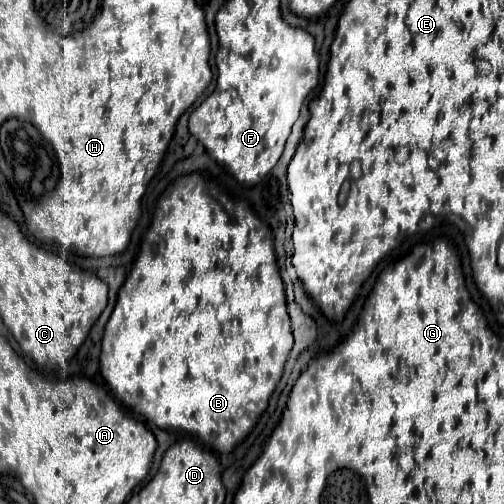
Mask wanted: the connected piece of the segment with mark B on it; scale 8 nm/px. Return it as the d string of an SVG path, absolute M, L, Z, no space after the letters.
M188 174L178 178L158 200L152 224L146 232L146 238L142 242L142 254L130 272L126 284L118 292L116 308L104 328L102 336L102 352L100 352L100 372L110 386L112 394L132 412L144 416L148 422L154 422L162 430L186 430L194 436L198 436L208 448L220 454L232 452L254 428L260 412L266 410L268 400L278 386L282 378L282 370L288 358L288 352L292 350L292 328L286 308L286 296L284 296L284 284L280 278L280 270L276 264L274 244L272 244L272 232L270 228L254 216L254 212L248 208L246 202L228 198L222 194L216 184L212 184L204 174Z

